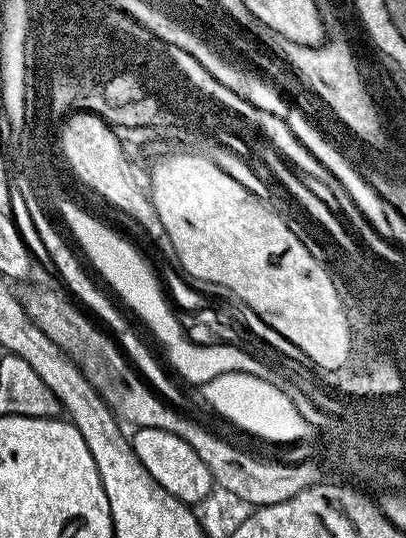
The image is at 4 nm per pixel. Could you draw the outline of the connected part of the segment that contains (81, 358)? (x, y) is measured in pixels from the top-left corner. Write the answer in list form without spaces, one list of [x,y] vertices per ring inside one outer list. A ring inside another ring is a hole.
[[[34,290],[24,298],[26,314],[30,321],[35,322],[53,343],[78,363],[85,377],[96,387],[98,394],[105,400],[118,421],[128,426],[132,424],[131,426],[136,428],[159,428],[160,431],[180,436],[195,449],[200,460],[207,464],[217,487],[233,492],[254,508],[284,503],[297,493],[306,491],[308,487],[321,483],[323,478],[319,463],[316,465],[312,462],[294,464],[262,462],[182,416],[175,407],[164,401],[142,380],[123,355],[118,354],[115,360],[106,360],[100,353],[95,352],[87,330],[91,319],[77,305],[68,302],[57,298],[50,290]]]

